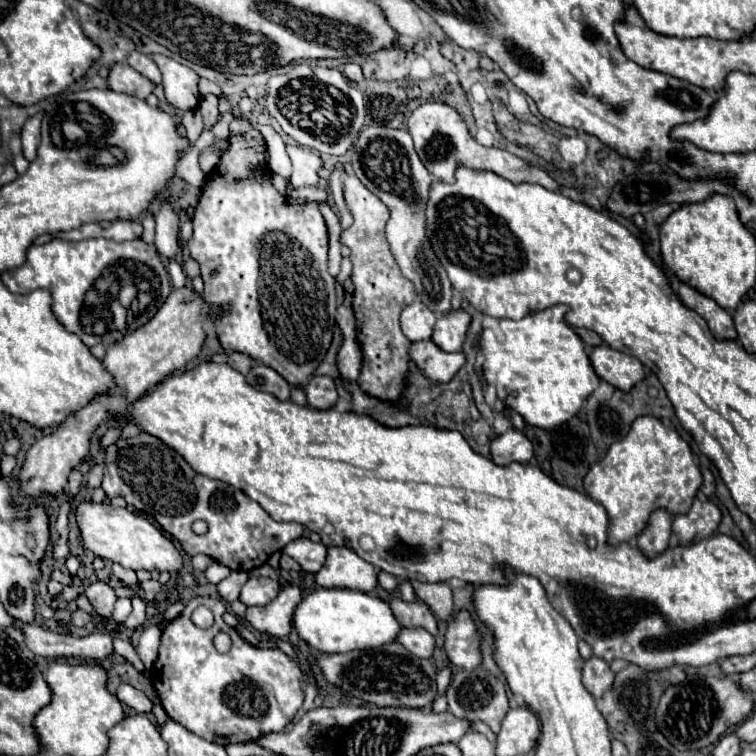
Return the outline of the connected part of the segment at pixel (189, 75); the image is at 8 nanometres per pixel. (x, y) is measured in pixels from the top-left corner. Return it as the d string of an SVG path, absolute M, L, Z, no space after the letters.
M153 55L153 61L163 73L163 89L167 101L183 111L197 107L201 99L197 91L197 81L199 81L197 73L165 55Z

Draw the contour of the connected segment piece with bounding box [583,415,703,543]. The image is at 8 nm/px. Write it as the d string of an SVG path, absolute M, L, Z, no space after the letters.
M651 415L637 417L625 439L613 443L599 463L585 475L585 493L601 503L611 517L609 543L625 543L643 531L649 513L663 507L671 515L687 513L703 475L695 463L691 445L673 429Z

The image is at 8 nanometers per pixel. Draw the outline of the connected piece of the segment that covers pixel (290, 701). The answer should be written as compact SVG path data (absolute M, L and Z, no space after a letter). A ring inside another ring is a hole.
M211 597L191 599L185 605L183 613L175 617L163 631L159 657L151 667L151 681L167 715L173 721L181 723L191 733L199 735L201 739L217 743L217 745L257 741L265 733L283 731L291 723L295 713L301 709L305 699L305 693L301 689L301 669L281 649L261 649L261 647L253 647L245 643L239 637L239 633L223 621L223 613L225 613L225 605L219 599L211 599ZM199 605L209 607L215 615L215 623L209 629L199 629L191 621L191 613ZM219 631L229 633L229 637L233 639L233 645L227 653L219 653L213 645L213 637Z

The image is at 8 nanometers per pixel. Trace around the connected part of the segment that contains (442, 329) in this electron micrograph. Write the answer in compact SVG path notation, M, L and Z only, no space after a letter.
M451 309L439 315L431 339L443 351L449 351L449 353L459 351L465 343L469 325L471 325L471 315L465 309Z

